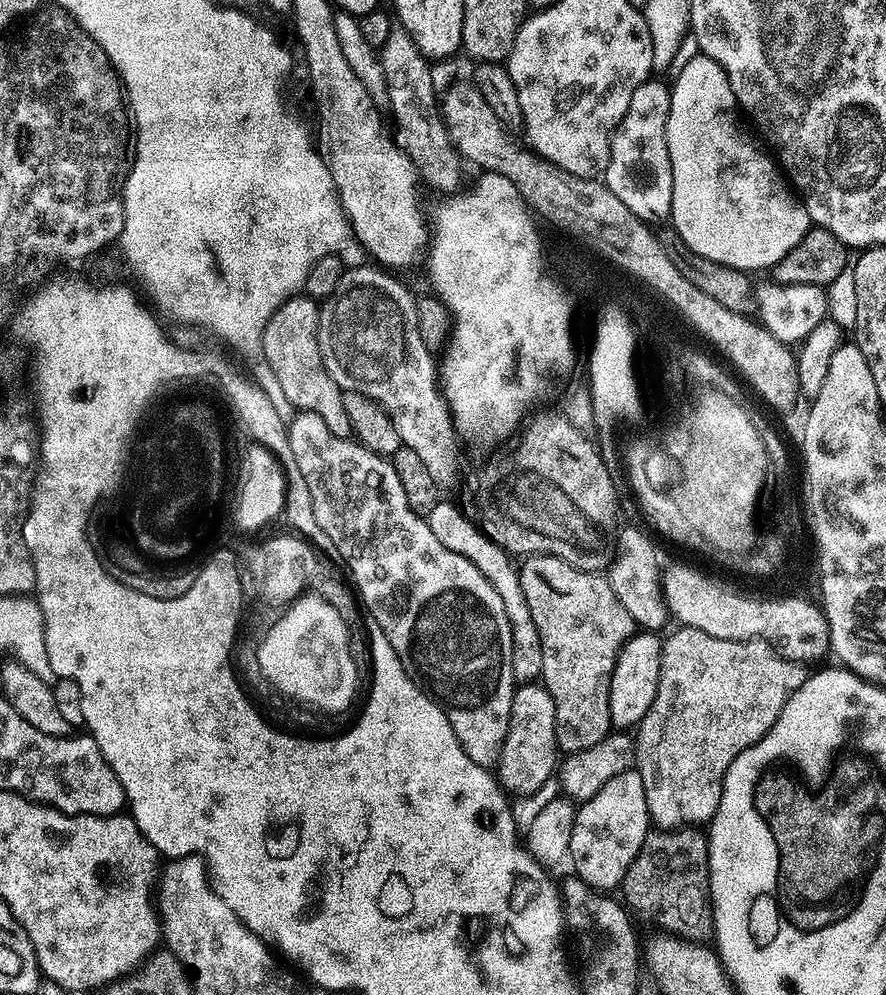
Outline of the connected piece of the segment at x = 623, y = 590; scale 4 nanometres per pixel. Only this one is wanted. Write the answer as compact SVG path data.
M625 527L618 540L618 553L607 573L614 594L618 594L618 602L626 606L630 618L634 618L637 626L644 630L660 630L664 623L669 623L668 603L664 600L662 583L662 567L656 557L656 544L639 528Z

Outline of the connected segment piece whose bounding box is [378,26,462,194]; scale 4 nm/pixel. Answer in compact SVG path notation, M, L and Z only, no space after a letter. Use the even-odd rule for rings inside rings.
M393 27L394 30L384 40L384 45L379 45L380 61L382 71L386 73L386 86L388 87L388 108L396 115L396 128L394 139L405 154L411 158L413 166L426 179L432 180L436 188L445 188L443 191L448 194L455 193L461 187L460 164L462 157L448 137L448 127L444 125L441 105L438 103L438 88L432 81L432 68L427 56L416 49L416 44L410 38L405 28Z

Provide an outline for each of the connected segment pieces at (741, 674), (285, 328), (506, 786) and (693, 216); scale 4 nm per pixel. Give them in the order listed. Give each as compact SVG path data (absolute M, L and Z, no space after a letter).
M697 628L675 629L663 641L664 649L660 655L660 673L658 674L658 690L654 694L654 702L650 702L650 710L646 710L646 718L635 729L634 743L636 745L636 758L634 767L642 774L642 786L646 789L646 806L648 807L648 819L657 829L671 830L674 828L687 828L689 826L704 826L711 821L713 814L718 810L718 802L722 798L724 789L724 775L730 770L734 758L742 754L750 746L754 746L774 726L778 714L786 706L786 702L802 685L808 681L810 672L805 665L788 660L780 656L764 640L755 638L750 640L727 640L726 638L714 638L710 634L702 634Z
M297 294L287 300L277 312L266 322L264 331L264 353L266 362L270 362L270 370L278 377L278 383L290 398L293 409L302 412L313 412L326 422L330 434L338 438L349 438L353 435L350 417L346 414L344 392L330 378L326 366L322 362L322 354L318 346L318 318L320 304L307 294Z
M543 683L519 685L512 694L508 729L500 743L500 754L494 765L494 775L505 793L517 798L529 796L539 790L544 783L553 779L557 768L554 698L550 698Z
M697 54L694 58L690 58L690 62L679 65L678 71L680 73L677 74L676 81L671 81L670 84L672 97L670 98L670 114L666 118L666 142L668 143L672 181L674 182L671 227L676 229L682 238L682 242L686 242L686 246L690 246L690 250L694 250L694 254L702 254L702 258L710 258L710 262L722 262L722 266L734 266L740 272L749 274L756 274L759 268L770 270L778 261L786 258L786 254L790 254L790 250L794 250L794 246L798 246L798 242L802 242L802 238L807 234L808 229L813 227L813 222L808 216L803 199L790 187L779 163L767 151L764 153L758 145L751 144L744 137L743 130L739 128L740 120L736 117L736 112L738 113L736 95L730 86L728 74L724 71L723 66L714 62L714 58Z

